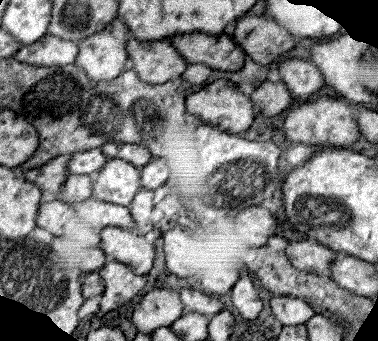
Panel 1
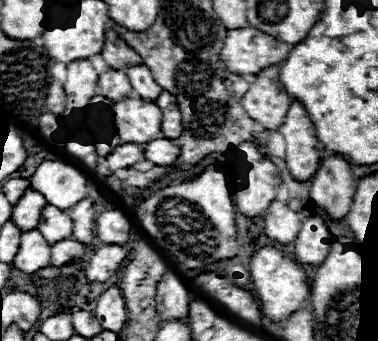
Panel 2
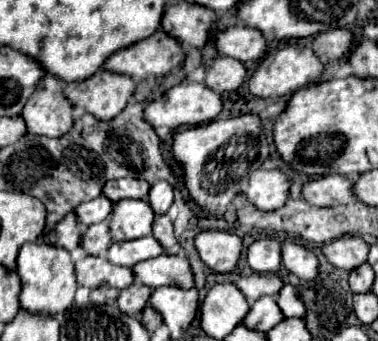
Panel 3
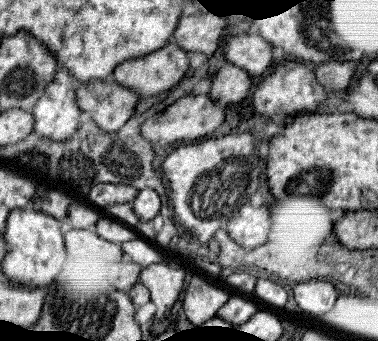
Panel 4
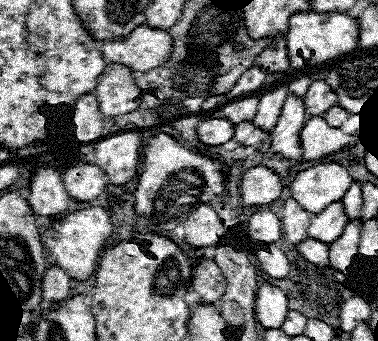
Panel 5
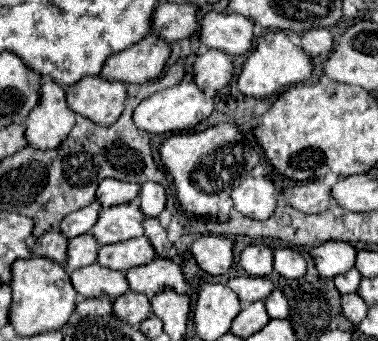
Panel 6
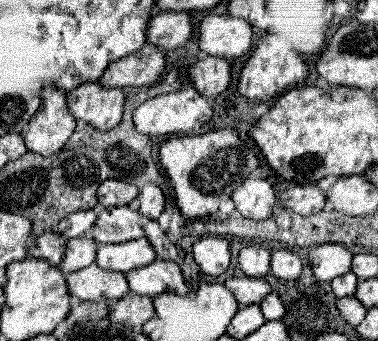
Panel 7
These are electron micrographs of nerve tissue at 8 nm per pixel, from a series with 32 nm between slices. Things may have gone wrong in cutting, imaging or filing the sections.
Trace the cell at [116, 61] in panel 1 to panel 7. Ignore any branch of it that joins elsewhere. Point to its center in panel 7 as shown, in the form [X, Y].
[49, 131]

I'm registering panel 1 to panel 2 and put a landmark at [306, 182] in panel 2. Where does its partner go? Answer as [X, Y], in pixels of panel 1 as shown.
[242, 59]

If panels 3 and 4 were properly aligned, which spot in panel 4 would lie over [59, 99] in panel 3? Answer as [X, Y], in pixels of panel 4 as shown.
[72, 97]

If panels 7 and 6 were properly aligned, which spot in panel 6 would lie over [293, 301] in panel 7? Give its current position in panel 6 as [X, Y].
[295, 300]

